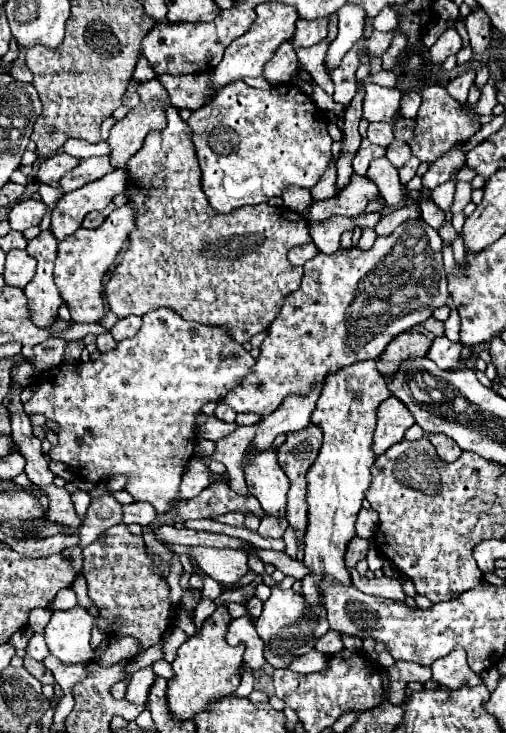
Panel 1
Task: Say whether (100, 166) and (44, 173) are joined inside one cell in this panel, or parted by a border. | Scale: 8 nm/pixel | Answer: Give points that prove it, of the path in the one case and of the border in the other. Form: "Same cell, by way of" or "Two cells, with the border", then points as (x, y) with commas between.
Two cells, with the border (58, 188), (59, 180), (65, 174), (68, 174), (68, 171), (77, 167), (80, 160)

